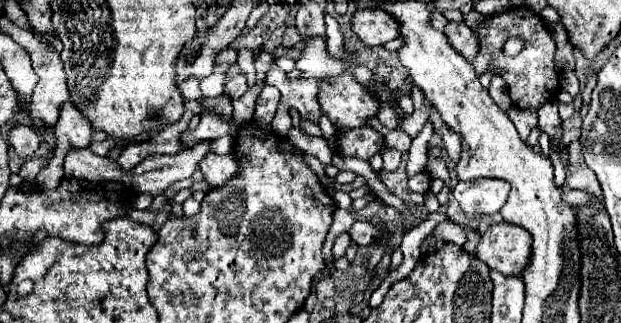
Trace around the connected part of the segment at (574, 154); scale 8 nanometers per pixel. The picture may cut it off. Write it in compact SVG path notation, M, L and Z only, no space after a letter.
M573 141L569 147L569 175L567 175L567 185L571 189L583 189L589 191L591 195L601 195L600 183L595 177L595 173L587 167L583 161L581 145L579 141Z

